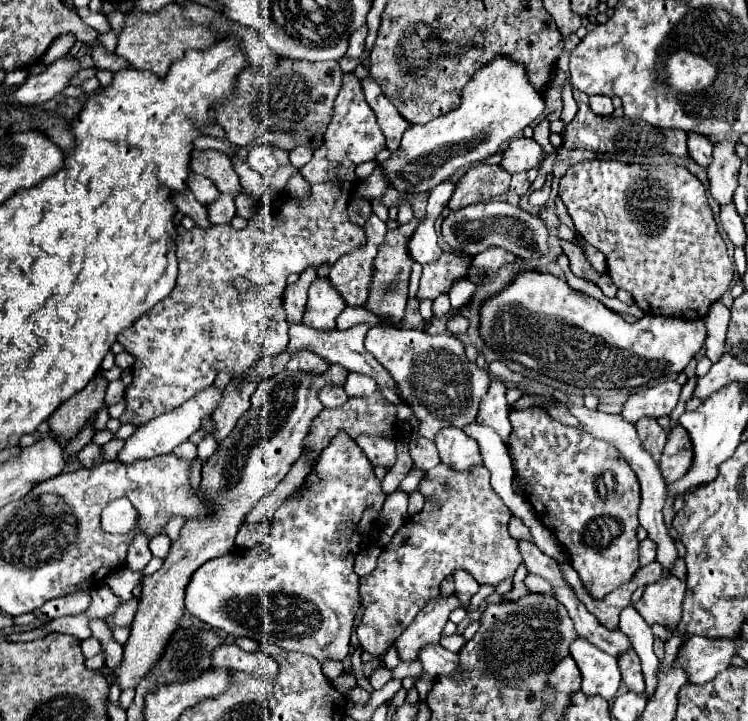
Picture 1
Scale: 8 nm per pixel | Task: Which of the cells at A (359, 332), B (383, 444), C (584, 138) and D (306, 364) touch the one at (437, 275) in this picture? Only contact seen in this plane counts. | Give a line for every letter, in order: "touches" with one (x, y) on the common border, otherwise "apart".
A: apart
B: apart
C: apart
D: apart

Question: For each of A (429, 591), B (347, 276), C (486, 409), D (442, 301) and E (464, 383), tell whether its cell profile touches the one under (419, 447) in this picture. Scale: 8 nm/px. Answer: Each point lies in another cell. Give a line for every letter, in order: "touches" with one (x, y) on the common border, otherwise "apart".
A: touches (431, 468)
B: apart
C: apart
D: apart
E: touches (426, 438)

